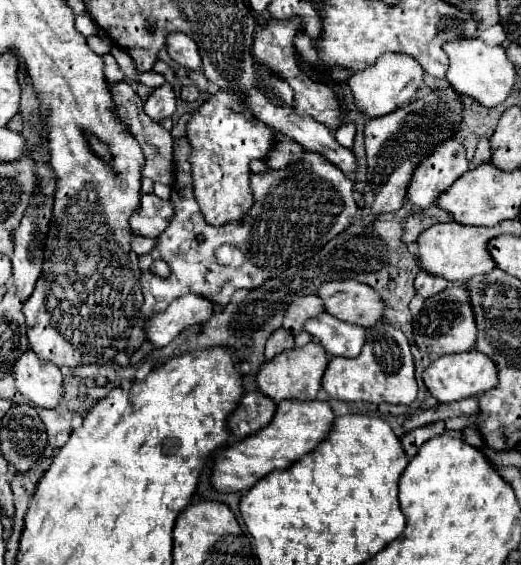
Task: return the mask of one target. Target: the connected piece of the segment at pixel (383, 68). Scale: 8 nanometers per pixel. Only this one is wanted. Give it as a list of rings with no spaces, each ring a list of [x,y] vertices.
[[[386,53],[372,65],[372,69],[354,73],[348,79],[348,87],[352,91],[356,109],[364,113],[366,117],[374,119],[374,117],[388,115],[396,111],[398,107],[402,107],[404,103],[408,103],[414,97],[414,93],[420,89],[422,77],[424,77],[424,69],[420,67],[418,61],[414,61],[408,55],[400,55],[400,53]]]

